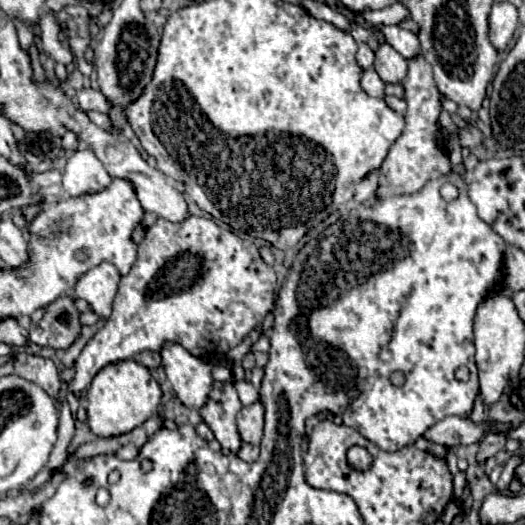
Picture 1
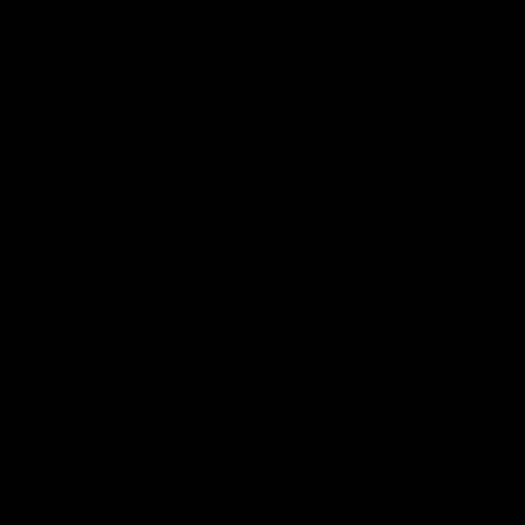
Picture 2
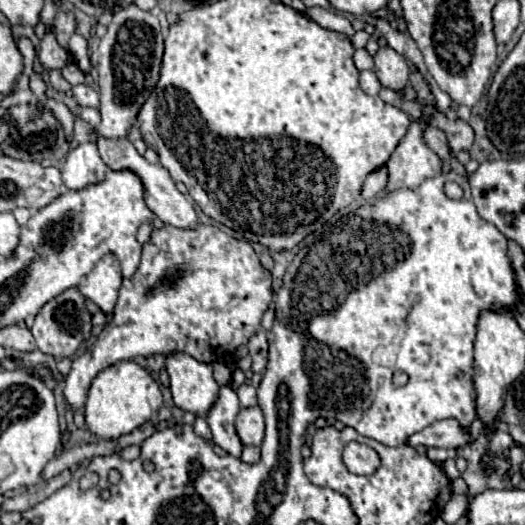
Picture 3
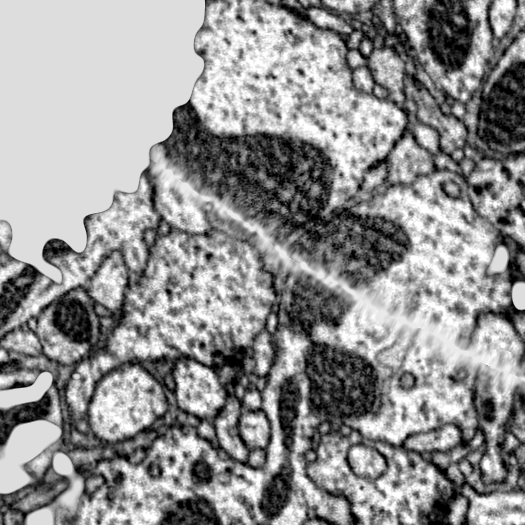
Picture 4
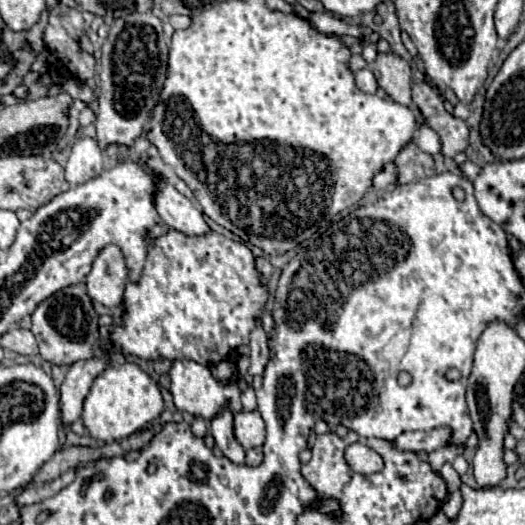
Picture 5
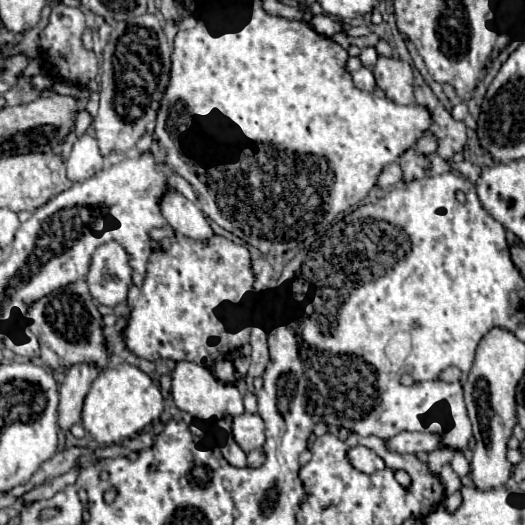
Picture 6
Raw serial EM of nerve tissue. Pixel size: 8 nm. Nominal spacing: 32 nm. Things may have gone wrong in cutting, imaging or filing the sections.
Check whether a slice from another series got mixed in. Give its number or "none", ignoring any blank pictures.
none

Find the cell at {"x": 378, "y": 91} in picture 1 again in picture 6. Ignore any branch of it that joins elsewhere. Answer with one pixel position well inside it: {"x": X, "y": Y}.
{"x": 364, "y": 79}

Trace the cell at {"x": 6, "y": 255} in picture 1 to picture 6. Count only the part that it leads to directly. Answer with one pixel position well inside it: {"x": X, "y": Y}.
{"x": 2, "y": 225}

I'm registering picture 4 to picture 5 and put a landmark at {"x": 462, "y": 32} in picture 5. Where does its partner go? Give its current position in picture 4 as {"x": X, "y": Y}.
{"x": 457, "y": 30}

